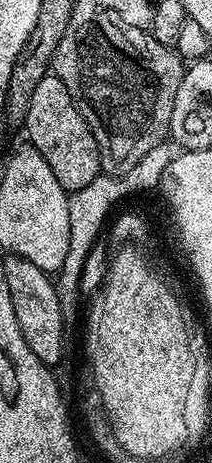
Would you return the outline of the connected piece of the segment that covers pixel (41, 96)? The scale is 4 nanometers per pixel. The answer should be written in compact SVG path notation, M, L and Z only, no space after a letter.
M49 74L34 86L34 94L30 97L30 106L26 110L23 127L28 128L27 143L46 158L54 176L63 188L75 190L86 186L95 176L101 175L100 147L80 113L80 106L74 102L70 90L55 74Z

